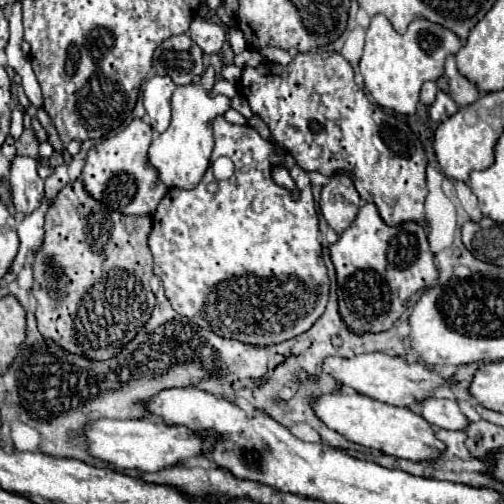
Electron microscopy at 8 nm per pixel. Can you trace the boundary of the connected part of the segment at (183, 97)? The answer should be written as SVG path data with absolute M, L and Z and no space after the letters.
M206 67L198 85L196 83L178 85L172 95L172 123L164 133L158 133L150 145L148 159L158 169L160 179L168 187L190 189L198 185L198 181L202 179L210 165L210 153L214 147L212 121L230 109L230 99L226 95L216 97L210 95L214 81L216 81L214 67Z

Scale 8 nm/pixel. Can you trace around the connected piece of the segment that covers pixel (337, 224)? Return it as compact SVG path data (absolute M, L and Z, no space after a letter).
M334 175L328 185L322 187L320 209L328 225L340 235L356 217L360 209L360 197L350 177Z

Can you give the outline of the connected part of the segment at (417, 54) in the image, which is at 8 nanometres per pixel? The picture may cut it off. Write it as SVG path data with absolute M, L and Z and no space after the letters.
M382 15L372 17L366 33L366 47L360 61L360 73L364 77L366 91L380 107L392 109L402 115L414 115L418 105L420 87L424 81L436 81L444 73L444 61L462 47L458 35L438 23L416 19L408 25L404 35L396 33L390 21Z

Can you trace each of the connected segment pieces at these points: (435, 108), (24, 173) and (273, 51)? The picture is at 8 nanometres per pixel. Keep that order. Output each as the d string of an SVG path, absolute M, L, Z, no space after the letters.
M438 91L434 105L430 107L430 117L432 121L440 123L444 119L448 119L450 115L454 115L458 111L458 105L454 103L454 99L446 93L446 91Z
M16 155L10 165L10 191L16 211L32 213L40 205L44 193L44 179L38 175L38 163L32 157Z
M269 46L261 49L259 52L265 61L272 64L278 63L281 65L288 65L288 63L292 61L292 57L289 55L289 53L279 48Z

